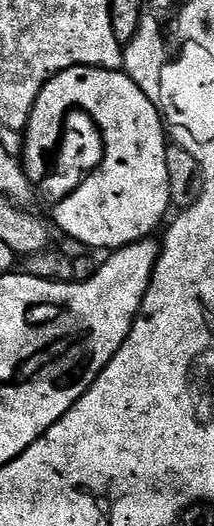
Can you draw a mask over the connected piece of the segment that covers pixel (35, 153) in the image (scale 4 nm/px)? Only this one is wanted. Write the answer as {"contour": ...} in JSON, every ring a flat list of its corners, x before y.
{"contour":[[72,67,47,81,35,101,23,138,23,166,30,183,35,179,45,179,45,175,53,175,53,171,49,171,49,163,45,163,44,156,57,155,57,151,61,151,61,143,65,143,65,147,73,143,73,151,85,151,85,155,93,155,93,159,89,159,89,167,93,167,93,171,89,171,89,179,85,179,81,187,77,187,77,195,69,195,69,199,61,203,61,211,57,211,57,218,53,220,53,223,58,228,62,227,75,242,85,246,82,248,116,249,140,239,148,239,157,226,162,226,161,218,171,211,165,152,167,127,158,104,152,103,147,93,143,93,143,89,139,89,139,85,135,85,135,81,131,81,131,77,125,74,124,70]]}

